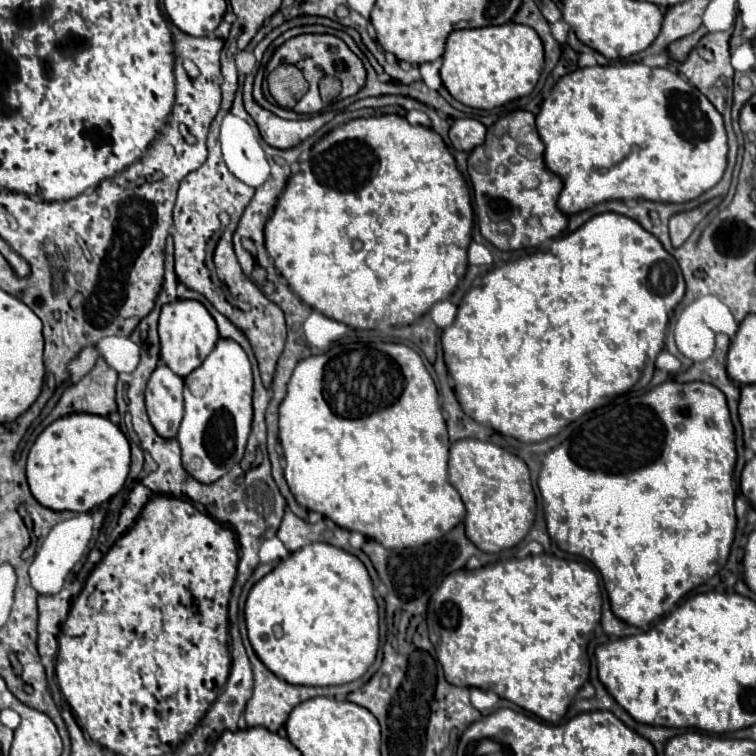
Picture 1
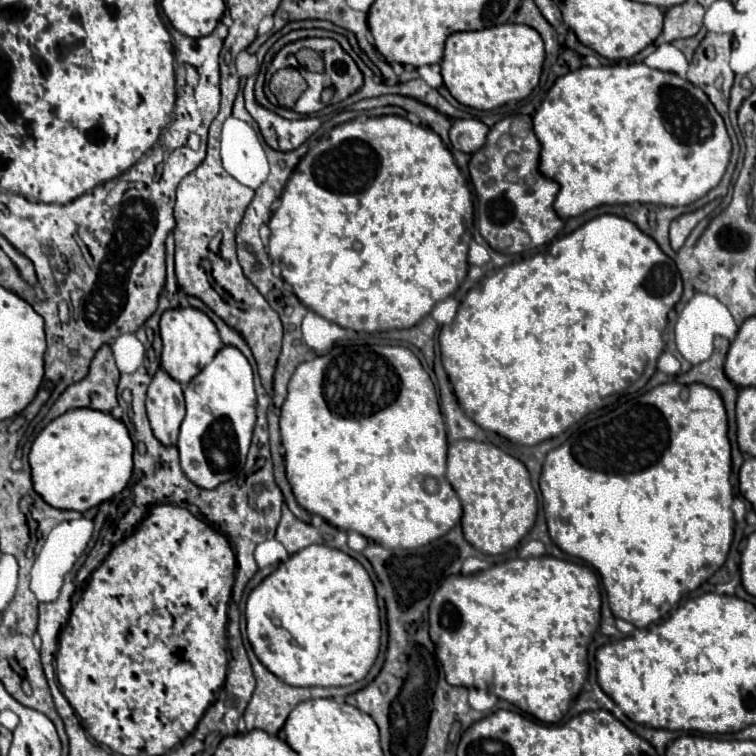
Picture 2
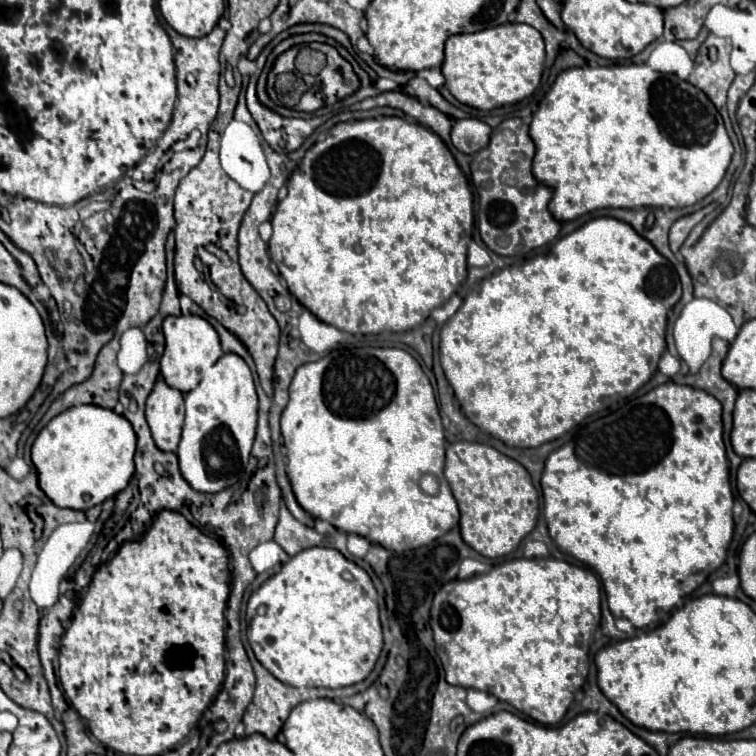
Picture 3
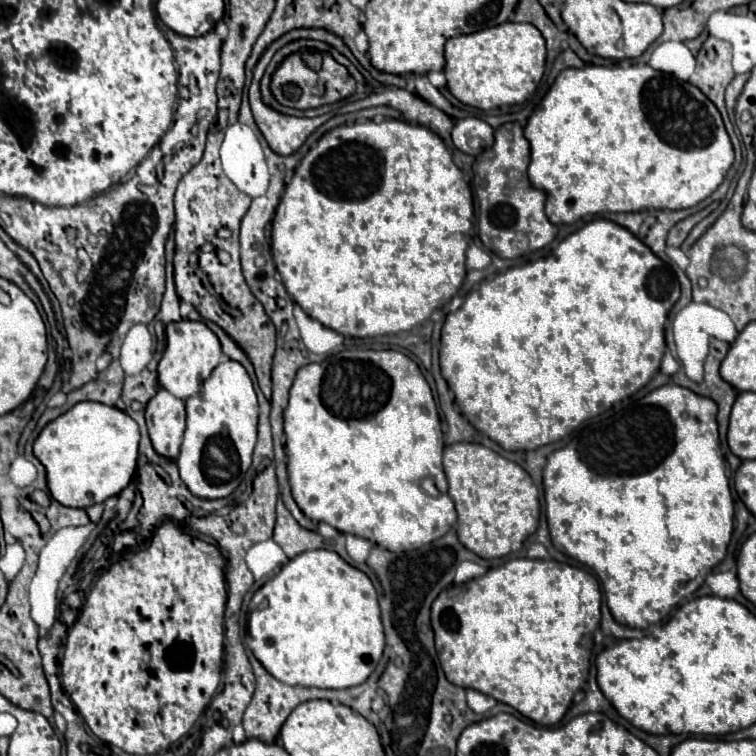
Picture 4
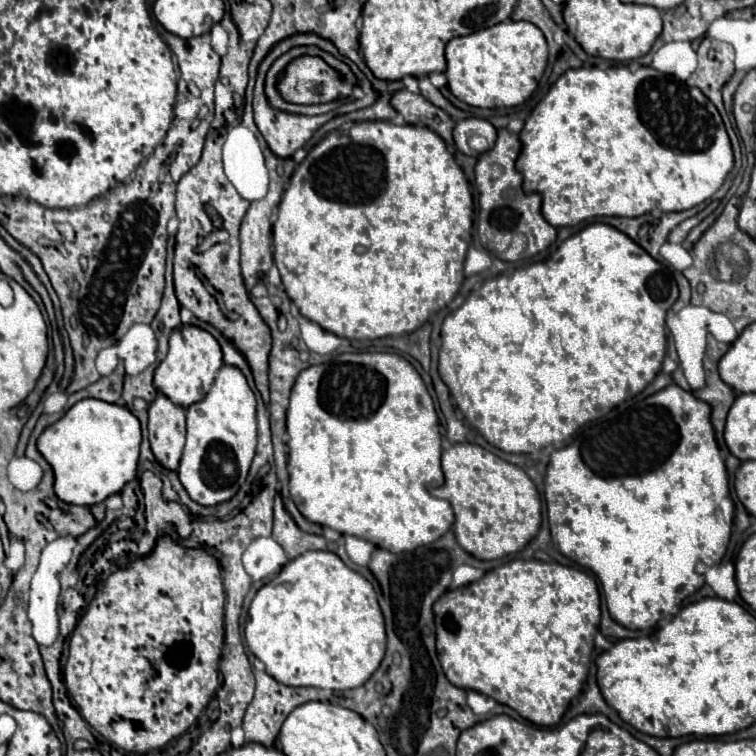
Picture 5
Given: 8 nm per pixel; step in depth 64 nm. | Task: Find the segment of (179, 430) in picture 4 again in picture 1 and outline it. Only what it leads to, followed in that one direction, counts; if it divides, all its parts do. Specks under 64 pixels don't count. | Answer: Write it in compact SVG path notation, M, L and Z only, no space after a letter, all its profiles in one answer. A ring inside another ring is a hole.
M158 364L146 386L146 408L148 418L162 438L174 438L184 416L182 398L184 380L170 372L166 364Z

